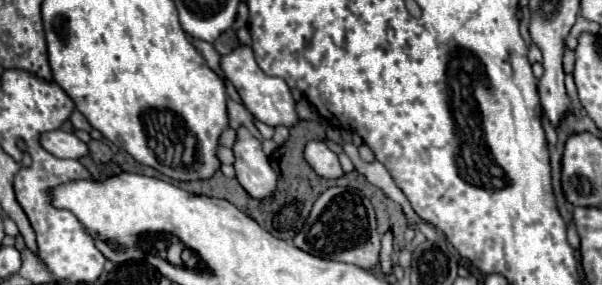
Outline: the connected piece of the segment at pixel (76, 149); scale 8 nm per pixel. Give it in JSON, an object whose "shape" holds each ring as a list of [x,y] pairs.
{"shape":[[[62,129],[48,131],[42,135],[42,147],[52,153],[54,157],[66,157],[66,159],[80,159],[90,153],[88,145],[80,141],[74,133],[66,133]]]}

